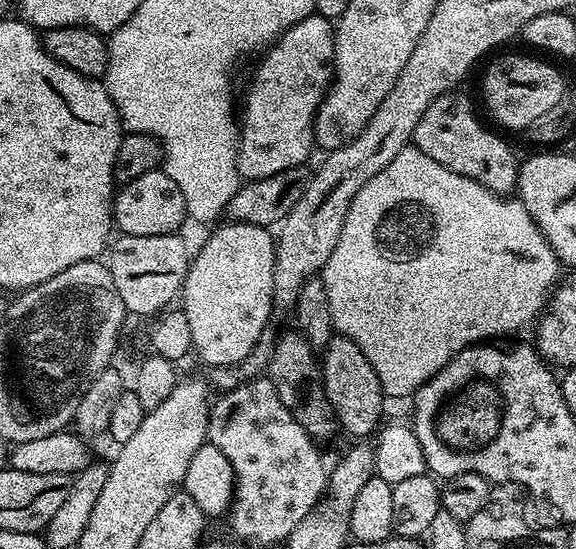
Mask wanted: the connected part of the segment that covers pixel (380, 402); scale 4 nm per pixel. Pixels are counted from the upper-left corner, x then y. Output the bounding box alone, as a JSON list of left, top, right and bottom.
[321,336,387,440]

